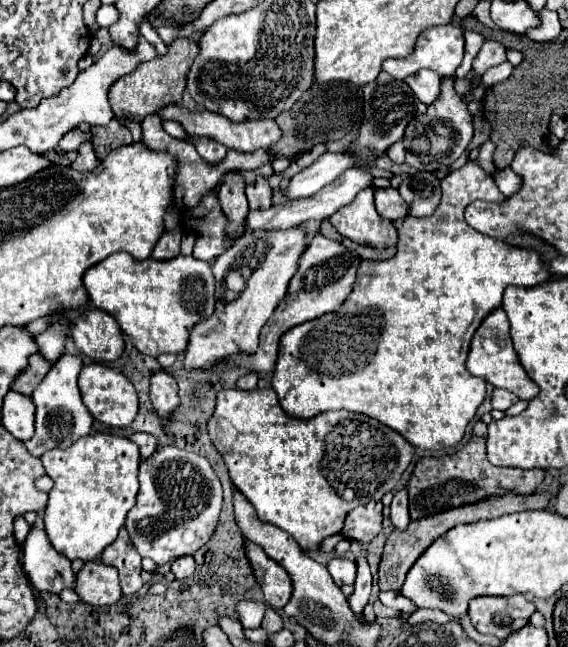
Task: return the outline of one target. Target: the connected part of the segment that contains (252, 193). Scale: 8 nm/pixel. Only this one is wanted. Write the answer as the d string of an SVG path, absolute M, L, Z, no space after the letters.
M259 178L255 184L247 186L247 200L251 210L269 208L273 202L271 202L271 186L267 184L267 180Z

